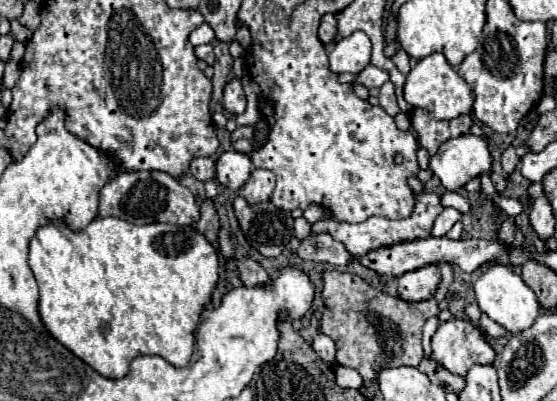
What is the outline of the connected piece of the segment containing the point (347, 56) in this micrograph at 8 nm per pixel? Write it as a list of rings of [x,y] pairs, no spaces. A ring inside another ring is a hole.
[[[354,31],[346,39],[340,39],[336,45],[330,47],[330,69],[334,73],[358,73],[370,63],[370,51],[372,43],[368,35],[362,31]]]

